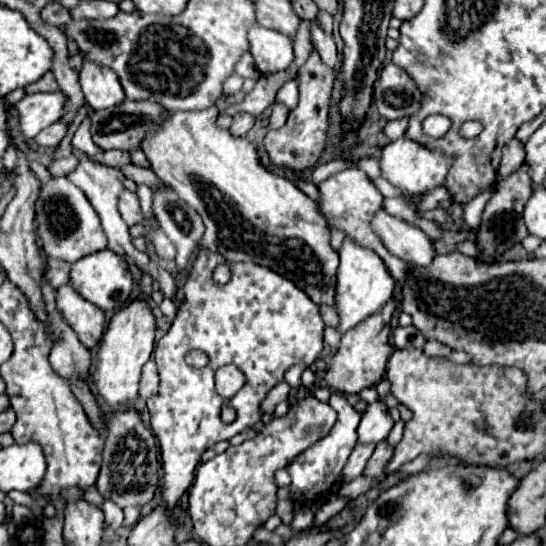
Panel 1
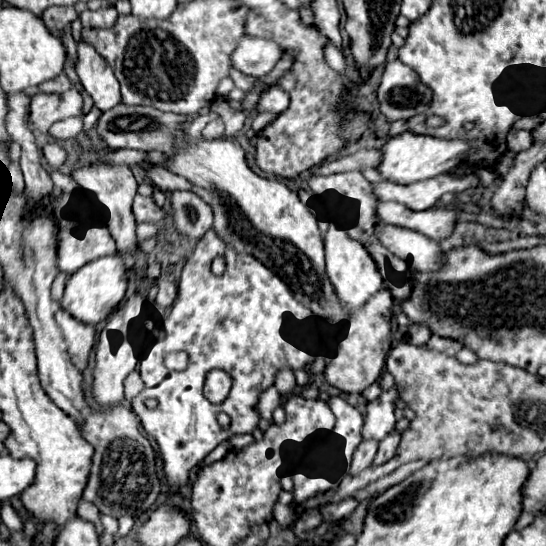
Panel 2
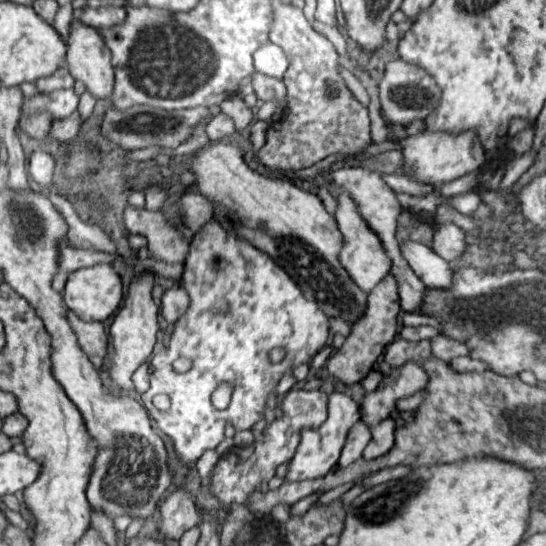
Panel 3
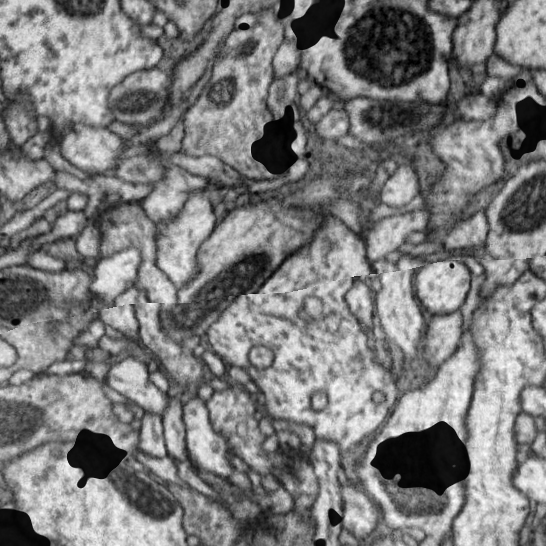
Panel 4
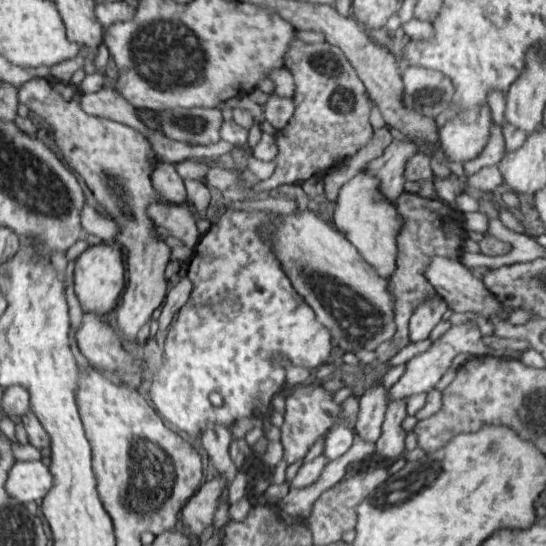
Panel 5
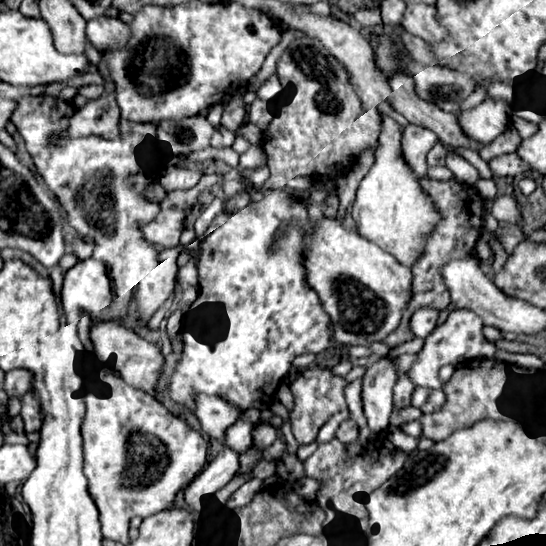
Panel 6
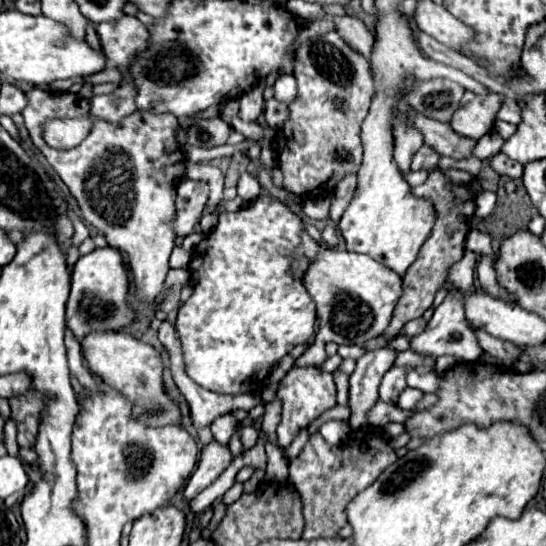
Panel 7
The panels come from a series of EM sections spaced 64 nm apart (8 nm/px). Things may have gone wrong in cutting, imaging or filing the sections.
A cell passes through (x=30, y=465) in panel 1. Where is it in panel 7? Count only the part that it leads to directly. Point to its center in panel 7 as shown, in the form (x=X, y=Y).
(x=8, y=476)

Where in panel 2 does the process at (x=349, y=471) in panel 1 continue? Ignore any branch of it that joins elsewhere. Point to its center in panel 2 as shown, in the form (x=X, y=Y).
(x=366, y=452)

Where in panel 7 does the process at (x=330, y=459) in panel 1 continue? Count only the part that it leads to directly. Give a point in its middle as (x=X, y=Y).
(x=334, y=433)

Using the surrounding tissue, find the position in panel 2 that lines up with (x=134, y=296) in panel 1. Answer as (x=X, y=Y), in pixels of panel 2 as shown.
(x=127, y=304)

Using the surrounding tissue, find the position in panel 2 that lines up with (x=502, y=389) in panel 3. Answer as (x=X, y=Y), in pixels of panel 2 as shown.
(x=507, y=380)

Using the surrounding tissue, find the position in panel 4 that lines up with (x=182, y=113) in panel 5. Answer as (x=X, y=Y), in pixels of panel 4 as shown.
(x=378, y=107)

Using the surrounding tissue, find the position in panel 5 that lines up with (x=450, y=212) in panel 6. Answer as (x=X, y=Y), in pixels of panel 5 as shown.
(x=436, y=223)

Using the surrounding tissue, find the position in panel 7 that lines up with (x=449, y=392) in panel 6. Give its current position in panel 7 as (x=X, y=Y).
(x=435, y=394)

